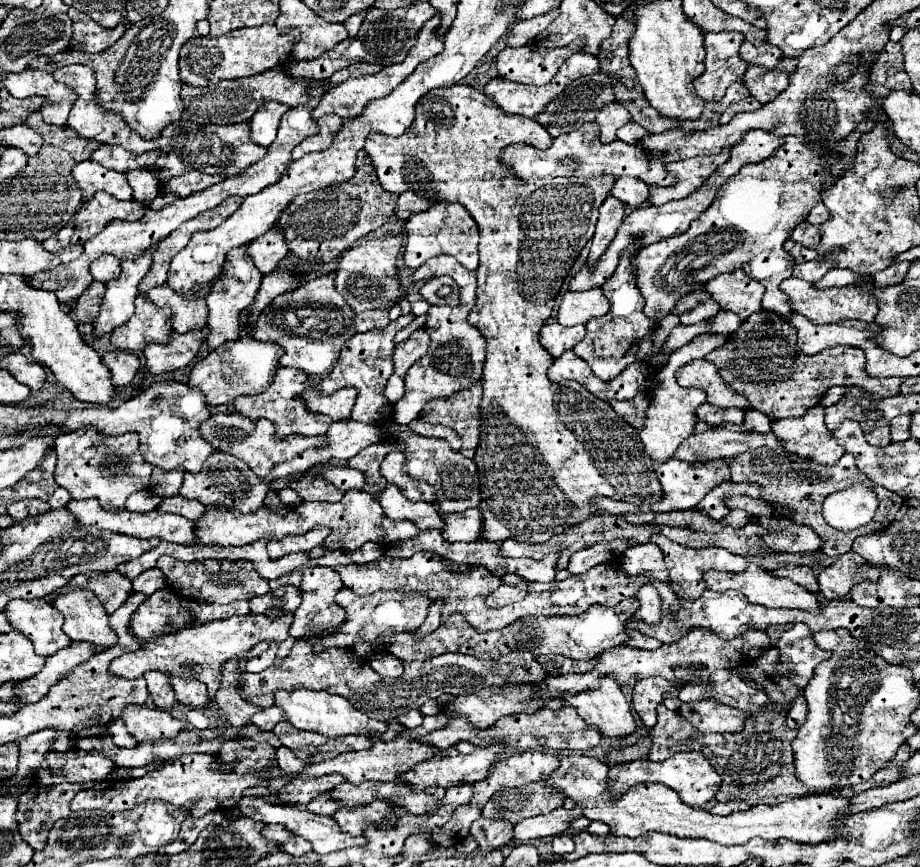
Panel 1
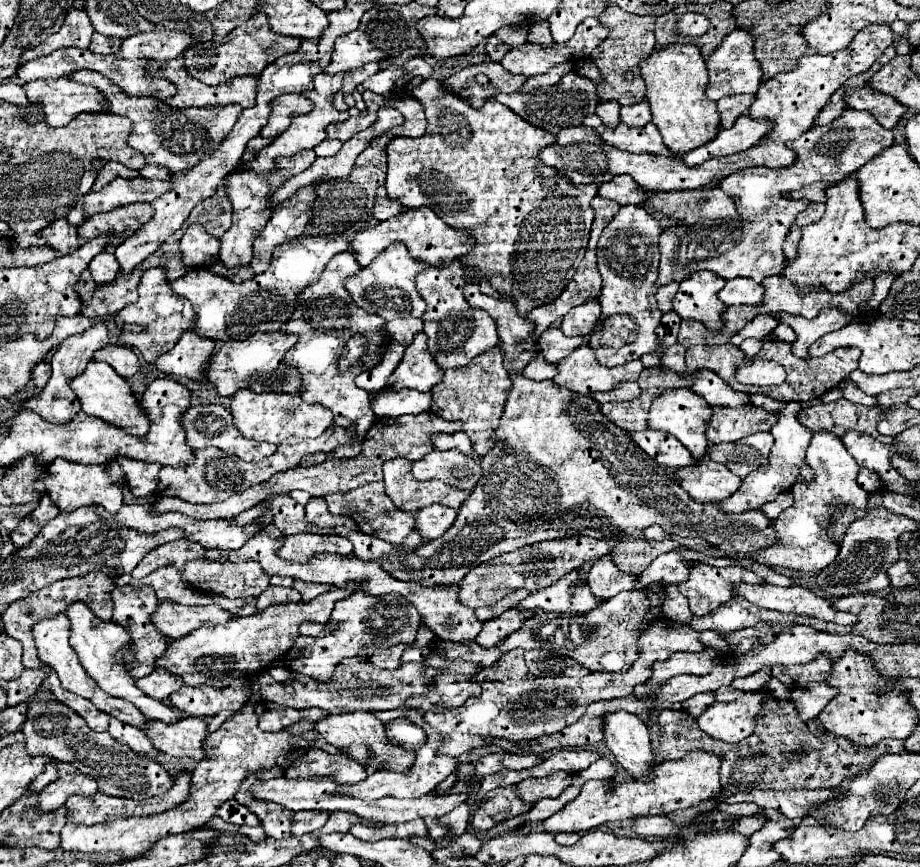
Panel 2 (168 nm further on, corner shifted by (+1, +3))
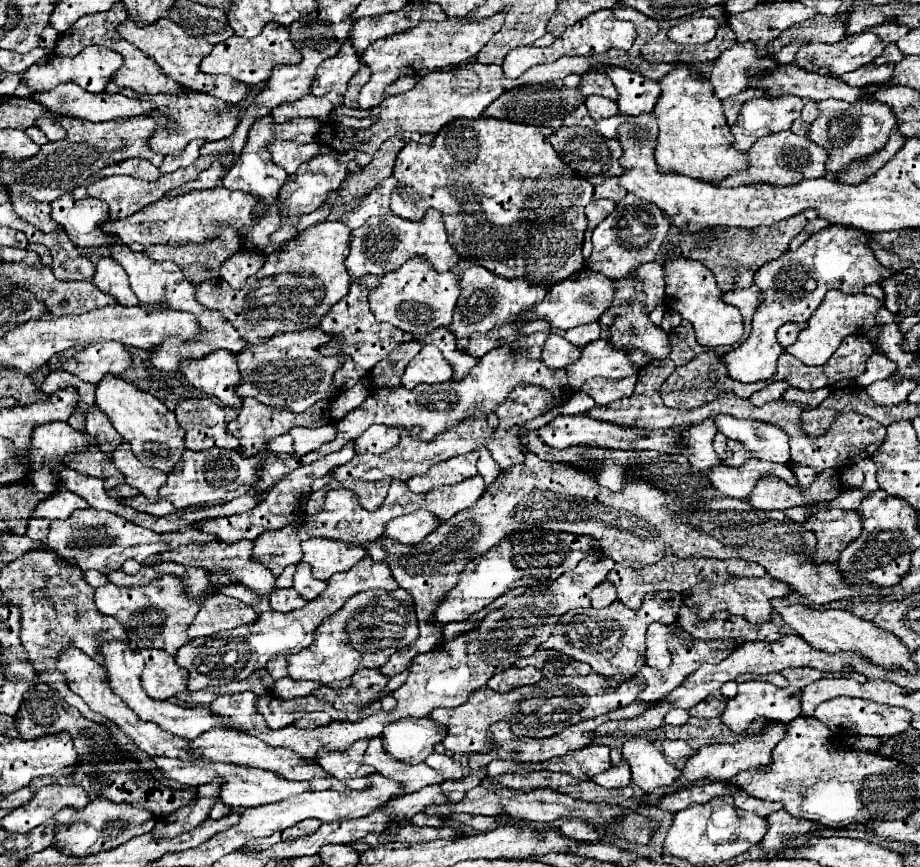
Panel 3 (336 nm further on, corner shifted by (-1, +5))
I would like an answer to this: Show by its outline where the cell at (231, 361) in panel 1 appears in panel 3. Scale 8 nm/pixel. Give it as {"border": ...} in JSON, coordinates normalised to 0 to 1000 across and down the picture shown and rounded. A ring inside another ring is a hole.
{"border":[[[343,377],[343,379],[333,379],[333,382],[326,382],[326,384],[298,386],[289,396],[270,400],[267,405],[257,409],[261,430],[263,430],[263,444],[257,446],[257,453],[261,458],[274,458],[274,460],[278,460],[287,467],[313,472],[313,474],[320,474],[320,476],[328,476],[350,460],[363,460],[361,437],[363,437],[363,430],[372,423],[374,409],[348,409],[346,407],[346,403],[354,400],[359,396],[359,391],[361,391],[361,386],[354,386],[350,379]]]}

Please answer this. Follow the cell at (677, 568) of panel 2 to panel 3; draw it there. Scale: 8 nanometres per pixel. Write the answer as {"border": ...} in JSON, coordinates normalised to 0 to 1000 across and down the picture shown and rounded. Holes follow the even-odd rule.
{"border":[[[733,640],[722,642],[720,647],[715,647],[713,652],[687,652],[687,654],[674,654],[667,652],[661,661],[663,672],[670,677],[672,682],[672,693],[683,698],[683,702],[696,702],[700,686],[709,684],[709,682],[735,682],[735,684],[743,684],[750,677],[754,677],[761,670],[770,670],[770,672],[789,672],[796,668],[804,668],[804,666],[830,666],[833,659],[830,654],[809,647],[809,645],[735,645]]]}

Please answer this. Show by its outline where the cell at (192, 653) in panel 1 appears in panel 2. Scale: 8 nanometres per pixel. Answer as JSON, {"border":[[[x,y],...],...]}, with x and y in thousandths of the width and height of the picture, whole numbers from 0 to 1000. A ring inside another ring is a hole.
{"border":[[[363,677],[361,682],[350,684],[337,696],[293,698],[291,702],[270,712],[252,712],[246,721],[220,721],[211,730],[187,739],[180,753],[172,758],[172,767],[167,767],[167,772],[180,772],[189,779],[196,779],[200,783],[200,790],[209,792],[248,792],[254,783],[289,774],[307,753],[311,753],[320,744],[324,735],[324,721],[328,716],[357,716],[363,696],[378,689],[380,684],[383,679]]]}

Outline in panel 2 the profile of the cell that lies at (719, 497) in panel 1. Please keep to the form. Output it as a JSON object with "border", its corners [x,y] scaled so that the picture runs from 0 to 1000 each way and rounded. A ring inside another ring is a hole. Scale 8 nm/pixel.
{"border":[[[854,465],[854,469],[850,472],[850,476],[846,479],[846,488],[837,495],[839,504],[841,504],[841,534],[837,539],[830,541],[822,541],[817,543],[804,559],[804,564],[800,569],[796,569],[793,573],[789,573],[789,578],[780,580],[785,585],[787,592],[807,592],[813,587],[824,587],[835,578],[841,578],[846,569],[859,564],[865,555],[876,555],[883,552],[885,546],[883,541],[874,534],[874,522],[880,513],[880,504],[883,497],[878,497],[870,486],[867,486],[867,476],[872,474],[870,465]]]}

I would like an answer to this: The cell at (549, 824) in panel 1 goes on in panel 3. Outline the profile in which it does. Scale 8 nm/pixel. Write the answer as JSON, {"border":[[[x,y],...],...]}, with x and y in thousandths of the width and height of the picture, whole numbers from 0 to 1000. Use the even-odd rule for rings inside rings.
{"border":[[[837,834],[833,836],[826,845],[817,848],[817,850],[807,850],[804,855],[800,857],[778,857],[778,859],[765,859],[763,864],[759,864],[759,869],[754,873],[750,873],[741,887],[741,896],[728,905],[728,908],[717,908],[713,910],[711,915],[707,917],[700,917],[698,919],[698,926],[711,926],[715,924],[720,917],[728,915],[728,912],[735,912],[739,908],[746,908],[748,903],[759,903],[759,901],[789,901],[789,899],[796,899],[802,889],[809,889],[809,887],[817,887],[817,885],[835,885],[837,882],[837,875],[839,875],[839,864],[843,862],[846,855],[850,855],[854,848],[854,836],[852,834]]]}

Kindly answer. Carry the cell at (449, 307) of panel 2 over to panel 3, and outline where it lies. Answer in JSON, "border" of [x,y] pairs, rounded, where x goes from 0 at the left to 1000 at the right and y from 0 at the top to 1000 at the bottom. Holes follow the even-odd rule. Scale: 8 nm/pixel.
{"border":[[[500,299],[491,313],[493,313],[493,317],[502,319],[500,322],[502,338],[500,338],[500,345],[498,345],[498,352],[496,352],[496,359],[493,359],[493,368],[487,377],[493,384],[498,400],[509,398],[509,393],[515,384],[530,384],[537,377],[543,377],[548,370],[561,368],[565,359],[580,354],[598,336],[598,331],[576,329],[572,322],[541,319],[526,308],[515,306],[509,299]]]}

